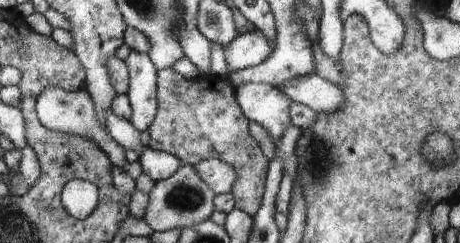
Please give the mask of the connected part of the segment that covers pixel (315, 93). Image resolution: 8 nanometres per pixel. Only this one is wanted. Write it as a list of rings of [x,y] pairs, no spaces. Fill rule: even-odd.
[[[318,74],[296,77],[277,87],[291,101],[301,103],[317,113],[334,113],[344,103],[341,88]]]

